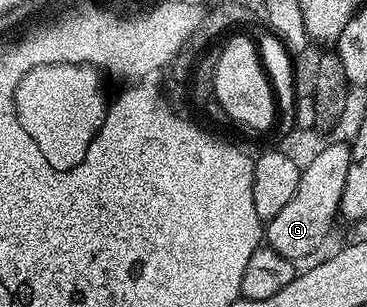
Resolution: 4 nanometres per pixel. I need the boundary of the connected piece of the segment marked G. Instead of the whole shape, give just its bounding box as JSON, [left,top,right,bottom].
[266,142,350,260]

